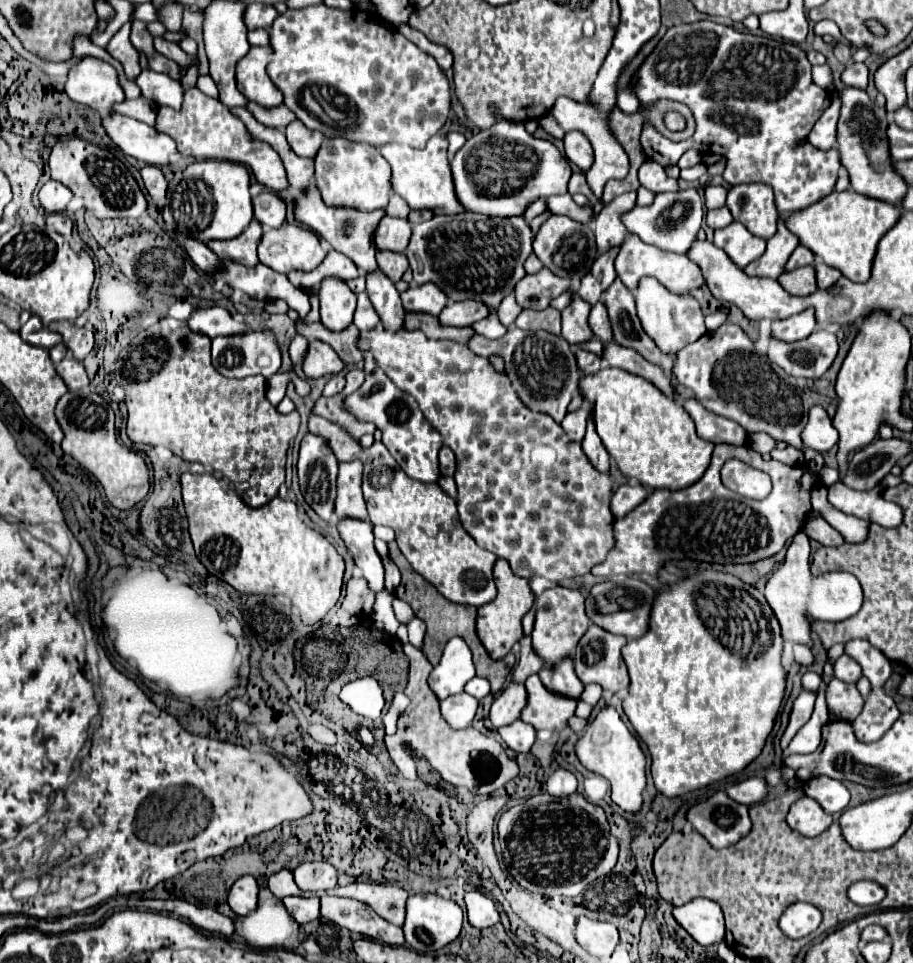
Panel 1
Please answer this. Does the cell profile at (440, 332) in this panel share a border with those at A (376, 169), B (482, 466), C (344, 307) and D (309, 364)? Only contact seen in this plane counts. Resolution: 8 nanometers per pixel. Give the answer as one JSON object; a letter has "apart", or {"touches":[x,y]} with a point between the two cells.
{"A":"apart","B":{"touches":[432,338]},"C":"apart","D":"apart"}

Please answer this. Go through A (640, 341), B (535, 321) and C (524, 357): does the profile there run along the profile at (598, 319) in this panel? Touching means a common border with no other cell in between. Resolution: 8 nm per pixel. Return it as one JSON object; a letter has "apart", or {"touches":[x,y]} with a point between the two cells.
{"A":{"touches":[609,318]},"B":"apart","C":"apart"}

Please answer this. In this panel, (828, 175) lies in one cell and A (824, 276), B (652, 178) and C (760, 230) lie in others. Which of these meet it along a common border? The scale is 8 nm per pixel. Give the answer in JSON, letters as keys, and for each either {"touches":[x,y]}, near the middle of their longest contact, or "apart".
{"A":"apart","B":{"touches":[655,161]},"C":{"touches":[772,191]}}

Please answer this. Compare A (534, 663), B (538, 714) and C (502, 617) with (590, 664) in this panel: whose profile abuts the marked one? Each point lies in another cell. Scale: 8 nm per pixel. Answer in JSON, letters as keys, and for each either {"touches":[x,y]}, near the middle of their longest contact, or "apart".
{"A":"apart","B":"apart","C":"apart"}

